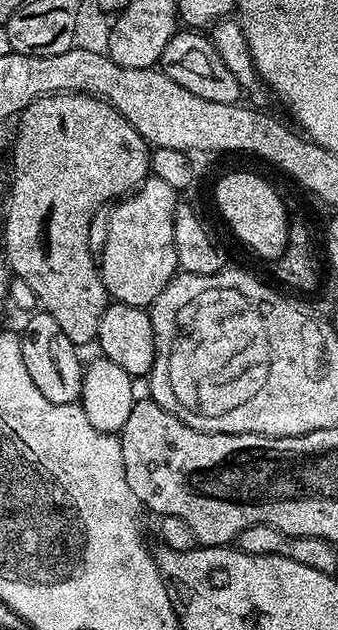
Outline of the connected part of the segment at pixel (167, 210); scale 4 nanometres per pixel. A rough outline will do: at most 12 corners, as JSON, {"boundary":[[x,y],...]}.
{"boundary":[[151,175],[114,206],[101,272],[149,307],[177,276],[180,194]]}

